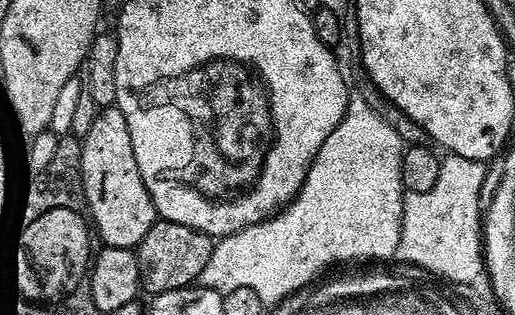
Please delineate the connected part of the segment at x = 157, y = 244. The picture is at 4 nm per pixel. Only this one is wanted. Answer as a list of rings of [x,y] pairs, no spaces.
[[[164,220],[154,222],[147,236],[137,247],[146,289],[149,288],[151,293],[158,295],[165,291],[174,291],[175,288],[192,285],[200,279],[203,268],[210,260],[214,245],[214,241],[208,234],[189,228],[187,225]]]

